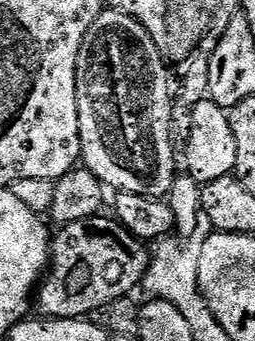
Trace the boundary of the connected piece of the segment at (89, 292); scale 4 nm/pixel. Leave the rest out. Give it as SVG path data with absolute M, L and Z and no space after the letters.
M100 215L89 219L77 219L62 226L54 234L51 242L51 260L49 268L37 289L37 309L44 318L60 321L87 319L98 314L113 299L132 296L142 286L147 275L147 266L151 264L152 254L148 246L134 237L128 229L110 216Z

